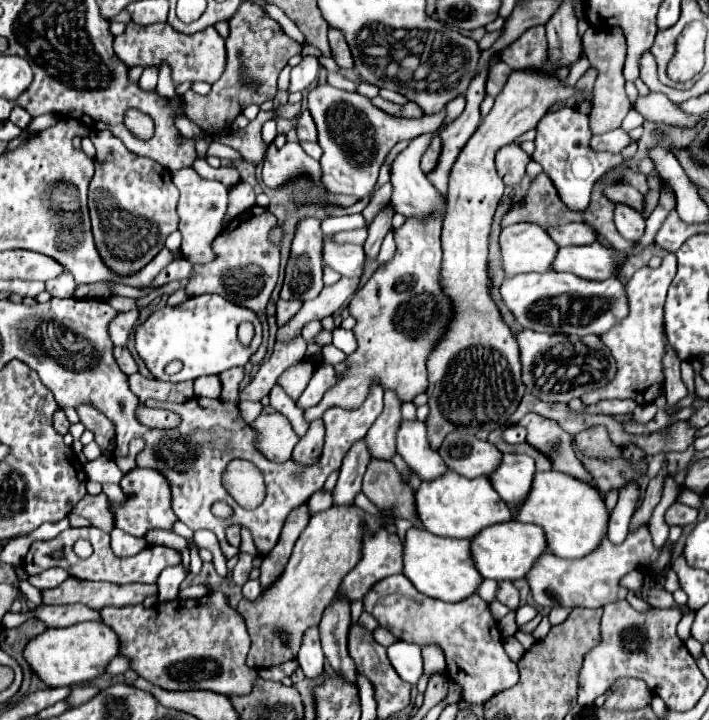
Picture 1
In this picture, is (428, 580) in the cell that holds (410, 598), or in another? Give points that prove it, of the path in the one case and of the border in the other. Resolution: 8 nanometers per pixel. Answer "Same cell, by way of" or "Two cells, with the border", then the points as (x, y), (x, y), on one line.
Two cells, with the border (403, 573), (407, 575), (407, 578), (409, 578), (419, 592), (431, 596), (431, 598), (450, 603), (462, 601)

